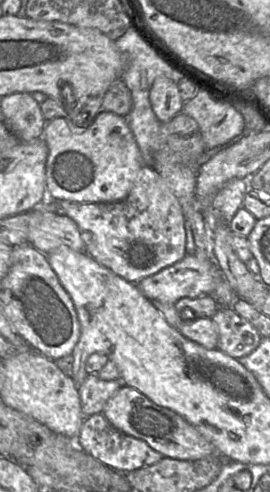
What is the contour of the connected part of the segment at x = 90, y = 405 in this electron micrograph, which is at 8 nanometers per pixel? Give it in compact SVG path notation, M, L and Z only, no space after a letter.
M88 374L86 380L78 386L82 412L85 418L103 414L107 401L122 387L121 379L105 381L96 374Z

